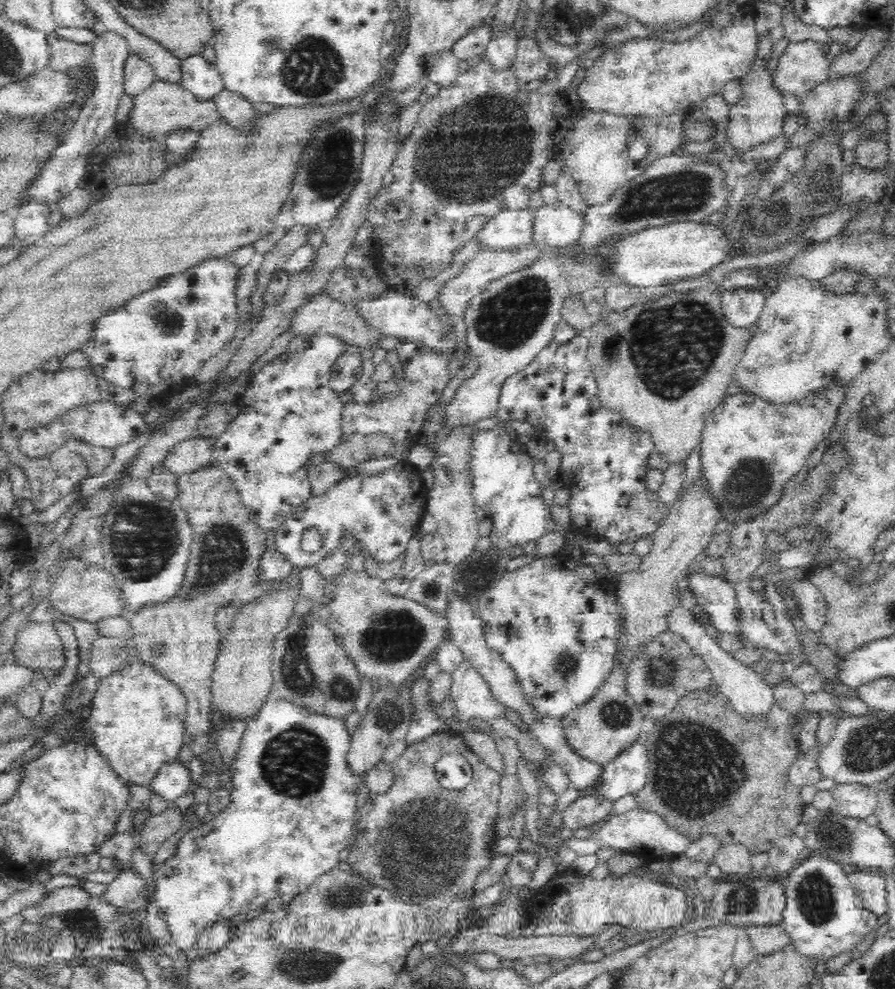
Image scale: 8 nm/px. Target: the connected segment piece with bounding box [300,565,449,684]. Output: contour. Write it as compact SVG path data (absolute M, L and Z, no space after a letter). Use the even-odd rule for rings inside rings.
M316 565L303 567L300 571L301 596L313 598L315 602L313 612L319 614L340 636L346 653L356 660L358 671L370 682L372 679L378 679L382 683L404 683L419 667L424 666L430 658L434 657L442 643L448 641L449 622L444 612L436 612L415 600L390 593L382 579L370 576L367 572L355 573L348 570L342 578L336 578L334 582L328 583L322 579Z

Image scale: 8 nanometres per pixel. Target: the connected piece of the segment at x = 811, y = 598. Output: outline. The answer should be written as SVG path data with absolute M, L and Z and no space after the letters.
M808 578L792 583L791 588L801 606L804 622L810 630L820 633L828 618L826 595Z

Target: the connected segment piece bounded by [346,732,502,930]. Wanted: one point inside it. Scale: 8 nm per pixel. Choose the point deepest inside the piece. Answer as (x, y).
(423, 842)

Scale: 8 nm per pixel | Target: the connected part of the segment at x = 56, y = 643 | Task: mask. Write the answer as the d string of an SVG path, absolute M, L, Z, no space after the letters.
M50 621L22 625L11 659L19 668L32 672L34 681L51 683L58 680L66 670L68 659L64 654L64 641L56 633L56 628Z

